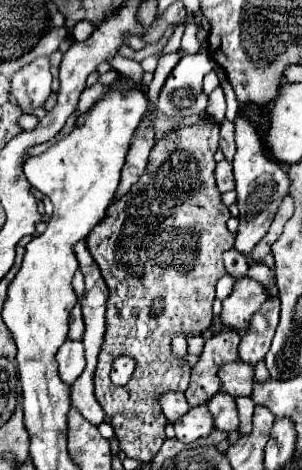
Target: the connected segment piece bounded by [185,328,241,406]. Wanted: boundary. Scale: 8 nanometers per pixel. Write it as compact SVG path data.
M225 328L217 336L205 342L203 354L199 356L199 362L191 370L189 388L185 390L185 398L191 406L199 406L207 402L213 394L221 390L221 380L217 372L223 364L239 360L239 354L237 354L239 338L241 336L237 330Z

